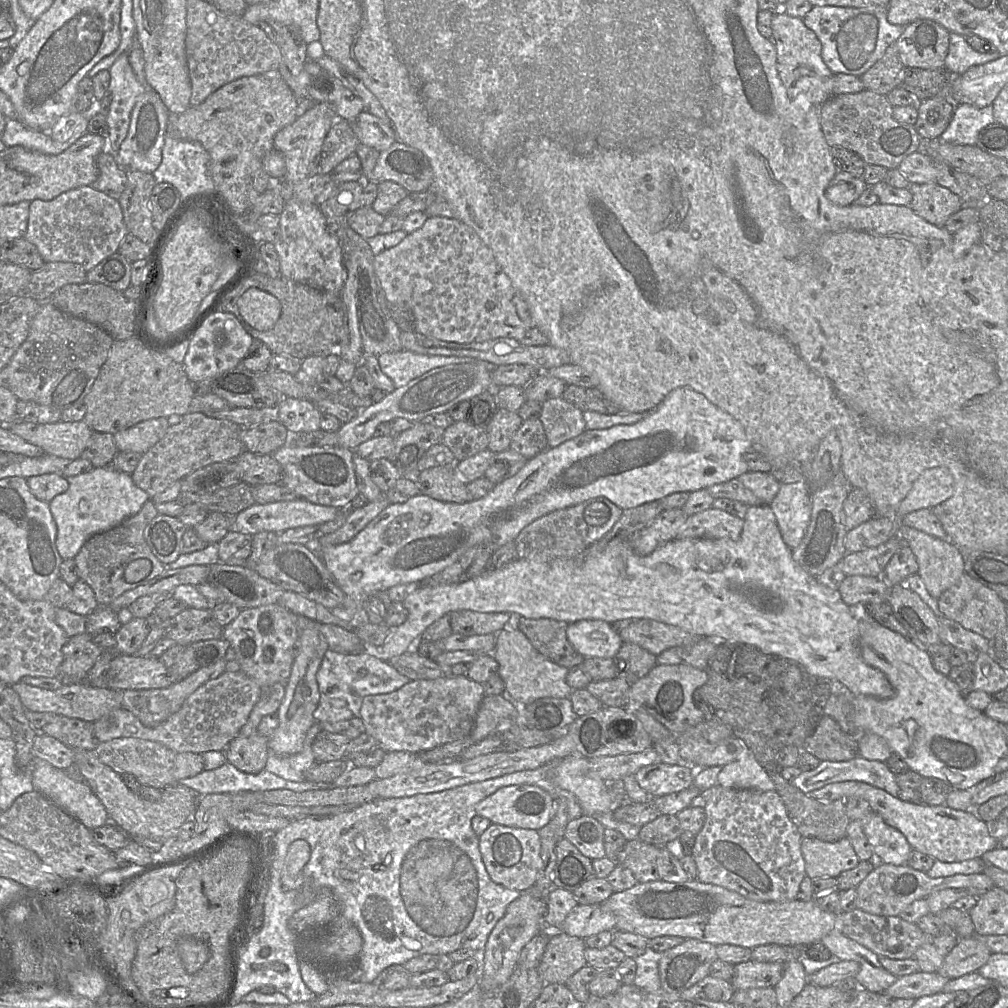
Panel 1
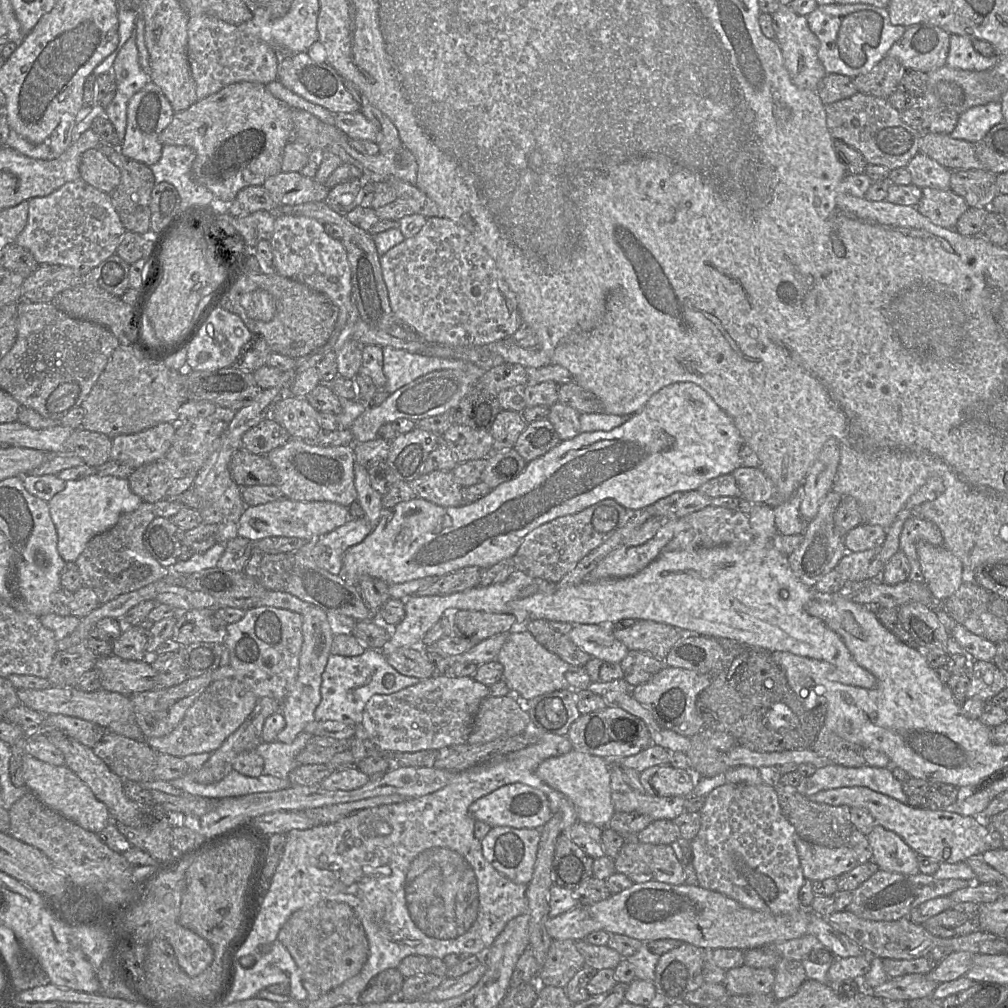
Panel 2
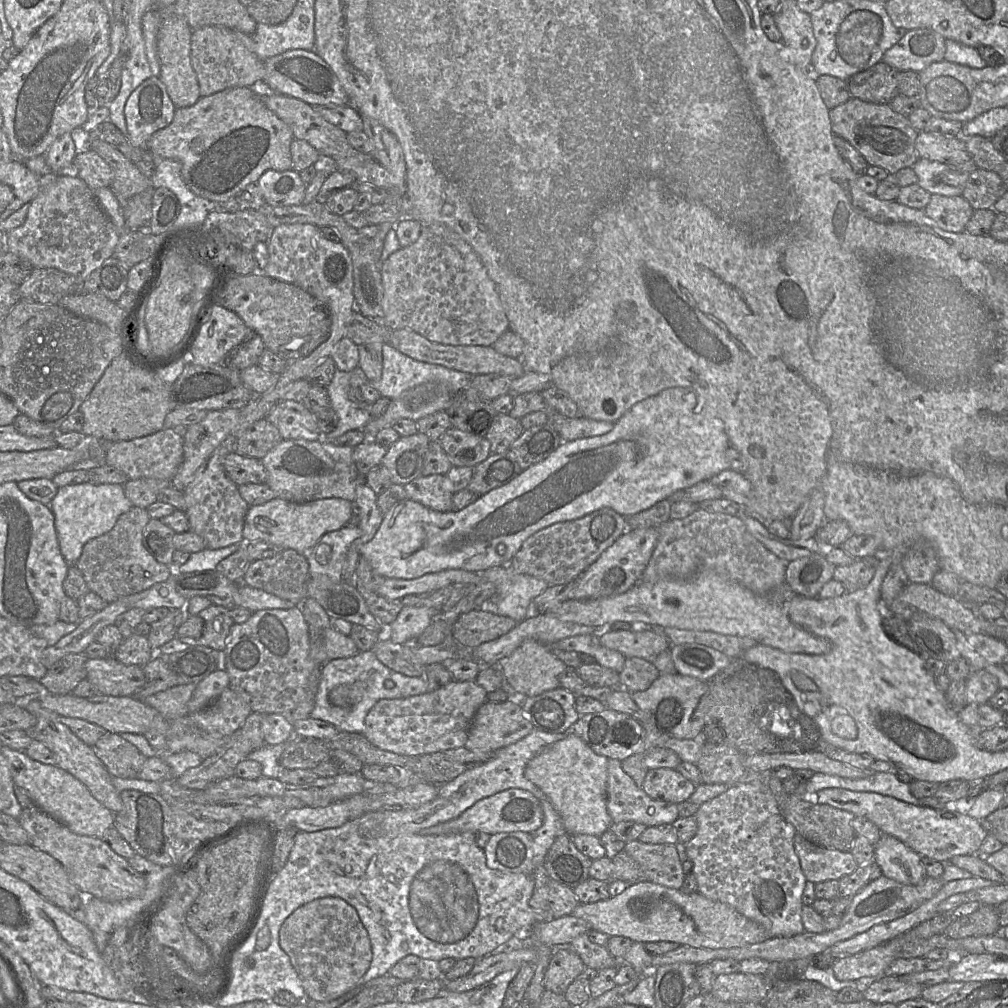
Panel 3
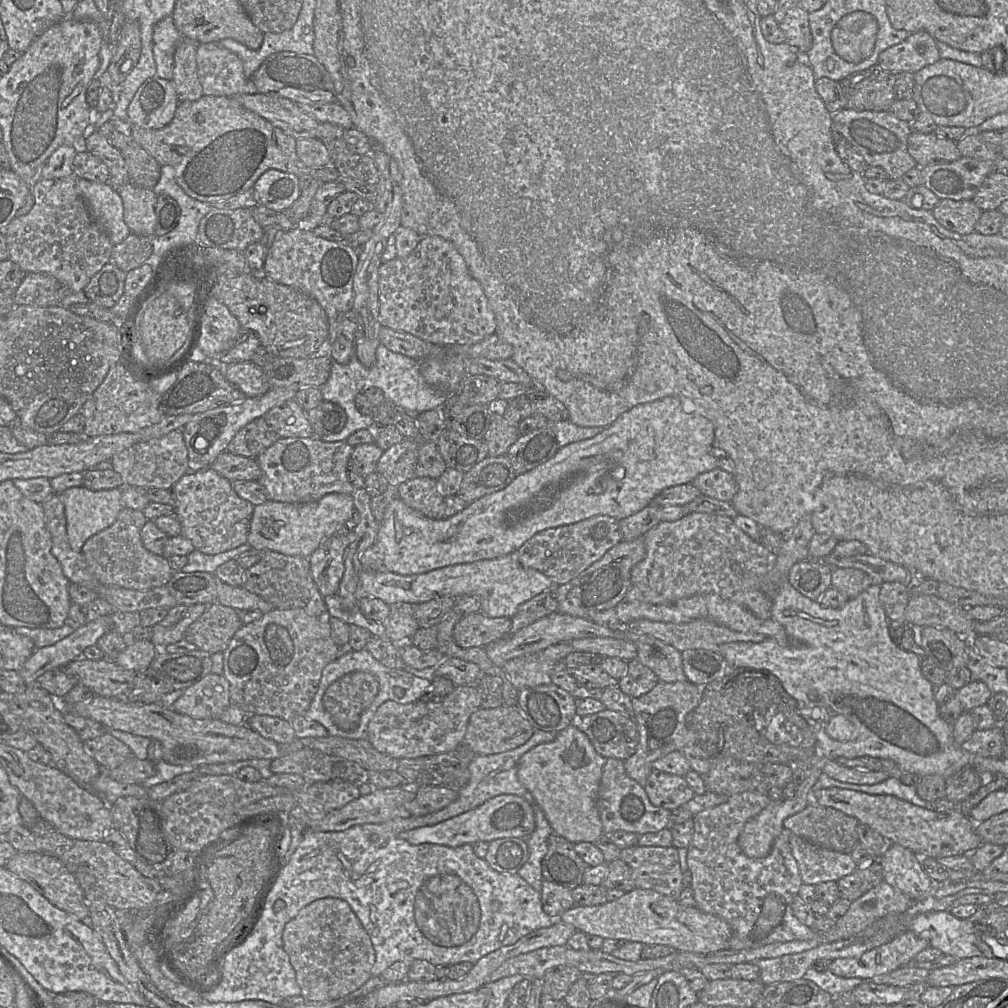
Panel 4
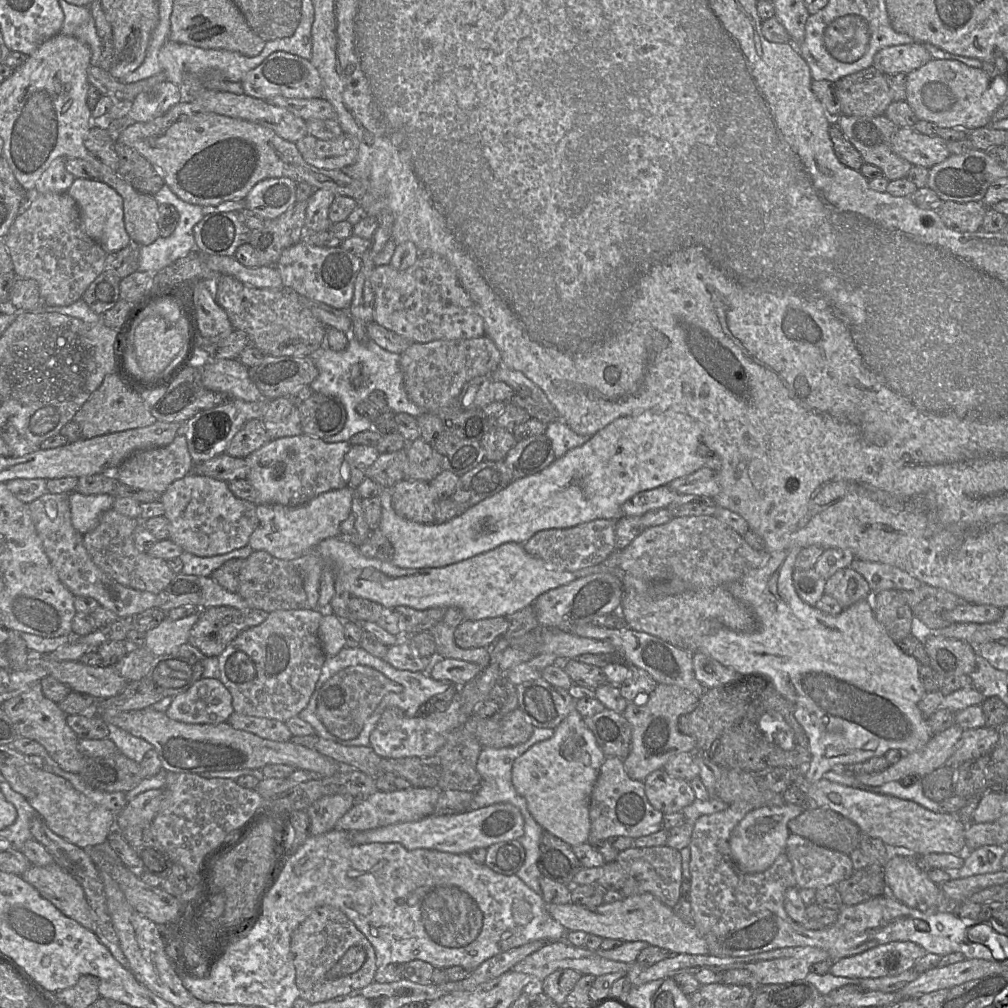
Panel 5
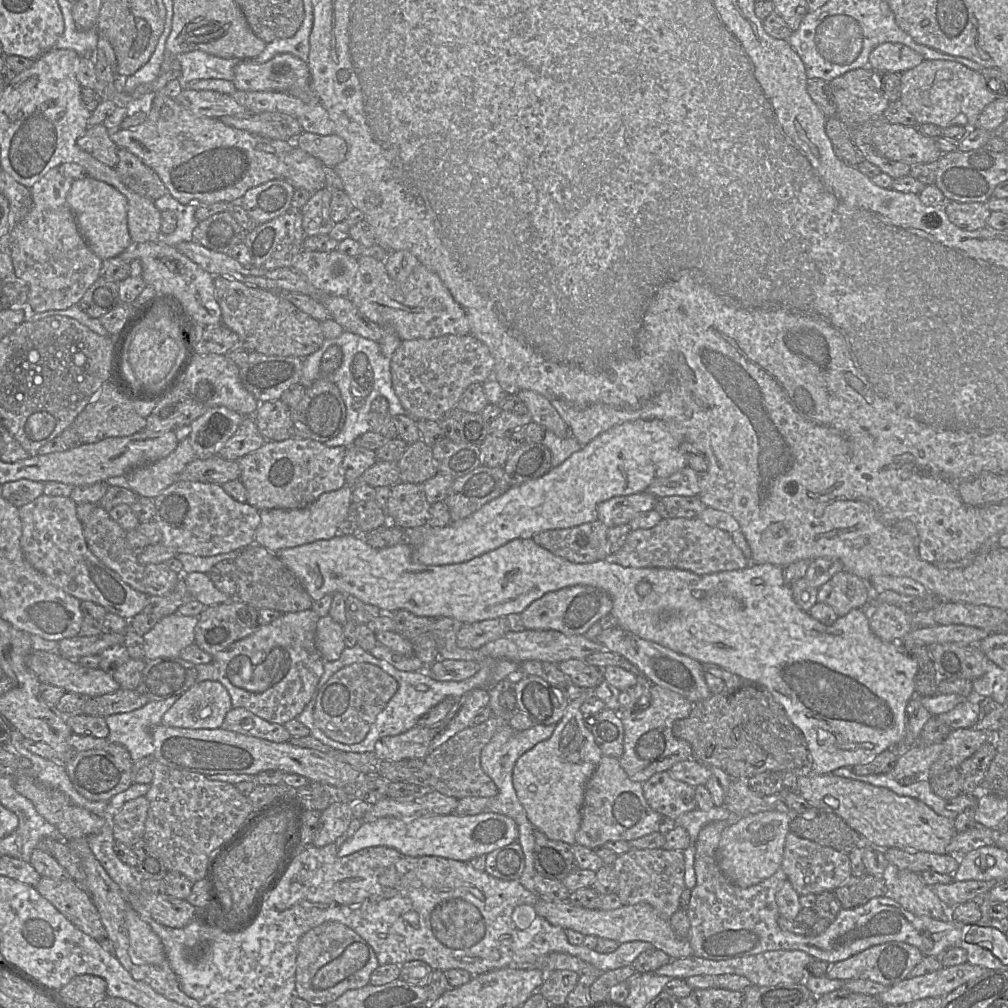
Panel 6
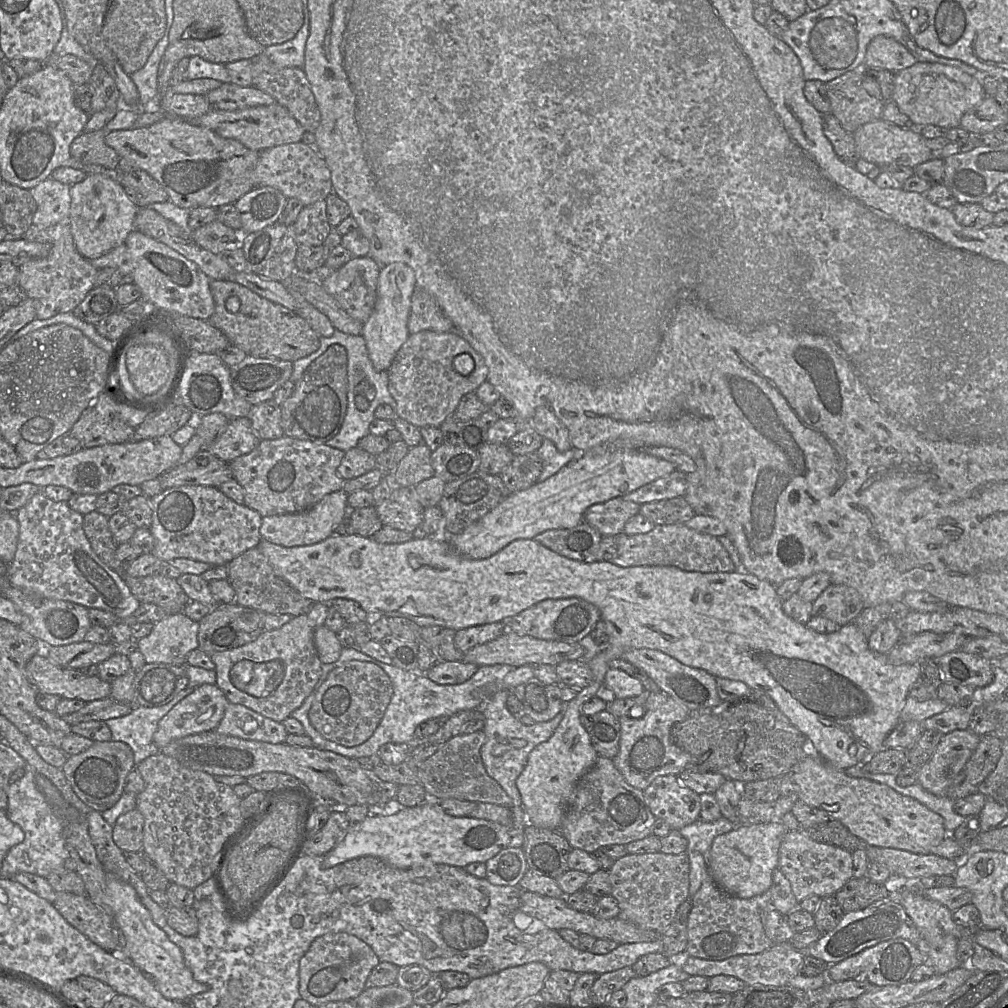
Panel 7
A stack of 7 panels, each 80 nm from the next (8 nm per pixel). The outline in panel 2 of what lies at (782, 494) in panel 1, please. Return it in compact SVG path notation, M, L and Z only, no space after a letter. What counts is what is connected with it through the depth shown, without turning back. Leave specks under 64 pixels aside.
M803 486L799 487L792 497L774 509L776 528L782 535L803 534L808 523L800 515L800 505L804 497Z

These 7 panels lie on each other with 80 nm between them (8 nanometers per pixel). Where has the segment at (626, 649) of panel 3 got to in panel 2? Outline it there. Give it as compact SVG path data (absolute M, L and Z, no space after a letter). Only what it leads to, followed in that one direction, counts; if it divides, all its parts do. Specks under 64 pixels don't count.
M636 620L625 629L613 630L613 635L621 641L628 650L638 650L651 654L664 661L671 648L681 638L682 628L653 620Z

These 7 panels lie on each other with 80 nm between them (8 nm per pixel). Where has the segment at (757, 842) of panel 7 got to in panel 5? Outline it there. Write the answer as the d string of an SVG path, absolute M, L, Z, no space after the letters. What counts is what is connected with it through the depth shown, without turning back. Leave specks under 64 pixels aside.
M784 803L782 806L762 806L753 809L734 827L729 845L737 868L743 873L758 873L768 869L777 857L786 852L786 842L790 835L788 822L805 810L805 807Z

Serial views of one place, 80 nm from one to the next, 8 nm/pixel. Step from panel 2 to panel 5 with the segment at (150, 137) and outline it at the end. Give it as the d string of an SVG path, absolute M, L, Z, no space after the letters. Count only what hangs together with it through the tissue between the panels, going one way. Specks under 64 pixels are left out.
M163 81L139 93L133 100L128 115L136 122L147 122L164 115L180 101L179 86Z

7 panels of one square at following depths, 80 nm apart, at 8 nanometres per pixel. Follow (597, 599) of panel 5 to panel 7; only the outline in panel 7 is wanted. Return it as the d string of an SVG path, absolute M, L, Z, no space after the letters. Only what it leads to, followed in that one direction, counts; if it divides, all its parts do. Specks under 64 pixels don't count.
M581 598L546 599L525 609L506 622L507 631L542 640L578 643L601 619L598 607Z

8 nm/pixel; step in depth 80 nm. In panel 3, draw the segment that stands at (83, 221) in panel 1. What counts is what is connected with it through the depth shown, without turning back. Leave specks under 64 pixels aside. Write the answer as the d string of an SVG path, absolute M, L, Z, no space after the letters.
M66 171L65 173L53 173L50 172L39 178L39 193L30 202L30 207L27 213L25 222L6 234L6 250L16 254L17 256L28 260L34 268L56 268L65 273L71 274L78 278L80 281L84 281L94 270L99 268L103 262L112 257L114 248L116 247L121 234L117 231L114 224L105 214L100 204L98 203L93 189L91 189L82 179L80 179L72 171Z

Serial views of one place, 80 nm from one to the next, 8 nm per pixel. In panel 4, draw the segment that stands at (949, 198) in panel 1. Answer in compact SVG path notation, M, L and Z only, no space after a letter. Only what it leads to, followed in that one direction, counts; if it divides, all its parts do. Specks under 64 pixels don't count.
M940 199L932 210L934 218L944 228L967 235L974 231L982 210L972 200Z

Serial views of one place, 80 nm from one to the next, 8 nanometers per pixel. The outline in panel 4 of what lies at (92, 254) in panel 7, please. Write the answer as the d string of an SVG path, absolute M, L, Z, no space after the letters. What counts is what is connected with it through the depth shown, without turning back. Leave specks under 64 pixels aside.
M78 178L79 190L93 220L105 231L113 245L123 242L131 231L123 216L123 202L116 189L108 183Z

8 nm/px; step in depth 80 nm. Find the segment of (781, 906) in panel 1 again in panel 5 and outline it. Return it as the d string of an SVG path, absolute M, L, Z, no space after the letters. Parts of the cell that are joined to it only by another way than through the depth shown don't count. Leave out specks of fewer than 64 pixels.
M651 893L624 897L613 903L602 903L597 907L576 904L547 905L549 914L567 931L583 931L602 939L622 942L645 941L652 946L667 949L673 954L706 955L709 954L705 940L695 927L680 919L673 908L662 903Z

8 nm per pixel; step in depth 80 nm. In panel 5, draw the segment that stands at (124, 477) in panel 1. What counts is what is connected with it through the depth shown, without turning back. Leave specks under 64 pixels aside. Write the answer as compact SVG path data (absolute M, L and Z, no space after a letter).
M78 491L69 493L71 522L82 535L93 530L103 512L112 509L113 494L83 495Z

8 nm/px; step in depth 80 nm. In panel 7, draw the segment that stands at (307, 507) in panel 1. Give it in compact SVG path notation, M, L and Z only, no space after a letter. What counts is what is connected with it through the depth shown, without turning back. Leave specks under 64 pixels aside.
M342 489L325 495L307 510L298 513L262 517L260 535L263 540L284 547L311 545L331 536L344 520L348 508L348 494Z

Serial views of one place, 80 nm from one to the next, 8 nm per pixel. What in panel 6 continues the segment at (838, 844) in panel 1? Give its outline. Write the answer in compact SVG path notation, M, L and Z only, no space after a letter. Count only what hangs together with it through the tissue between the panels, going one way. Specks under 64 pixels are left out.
M792 831L788 833L785 840L781 868L800 896L811 893L817 895L825 891L835 891L852 876L848 854L832 847L820 845L812 840L799 837Z

